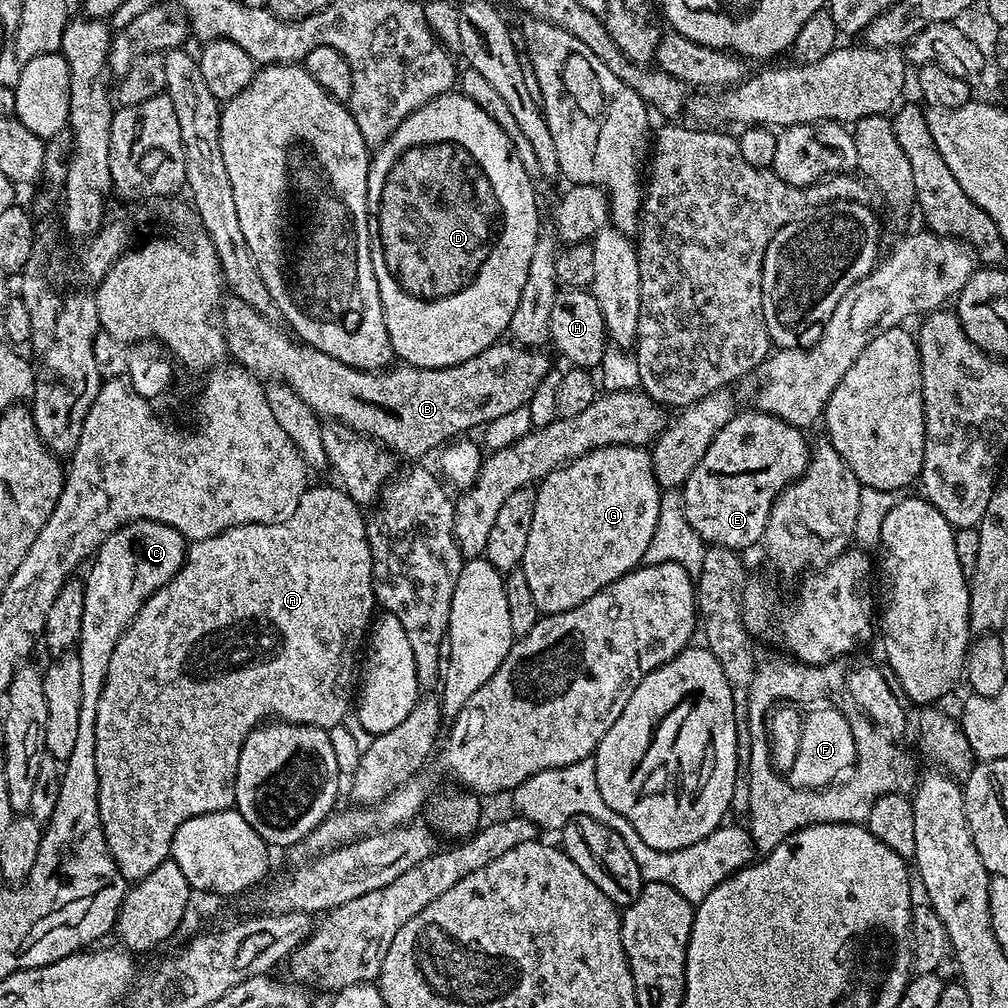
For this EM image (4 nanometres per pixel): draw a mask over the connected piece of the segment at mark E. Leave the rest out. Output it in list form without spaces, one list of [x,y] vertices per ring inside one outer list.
[[[751,410],[752,412],[737,411],[736,415],[718,430],[714,442],[702,454],[702,462],[690,470],[690,478],[682,485],[684,498],[684,513],[686,522],[694,528],[705,545],[743,550],[751,544],[759,545],[764,538],[764,531],[770,518],[772,501],[784,491],[788,485],[793,484],[808,465],[810,455],[810,443],[803,431],[793,424],[787,424],[777,416],[771,416],[768,412]]]

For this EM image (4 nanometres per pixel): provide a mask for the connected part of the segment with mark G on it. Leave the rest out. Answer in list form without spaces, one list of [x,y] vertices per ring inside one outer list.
[[[615,444],[595,448],[564,464],[539,481],[534,498],[534,518],[526,538],[523,569],[534,606],[541,614],[565,612],[598,594],[610,582],[633,571],[643,561],[646,546],[654,538],[662,489],[654,478],[652,453],[639,444]]]

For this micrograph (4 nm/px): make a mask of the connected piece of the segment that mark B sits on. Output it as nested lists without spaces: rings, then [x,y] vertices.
[[[229,295],[223,301],[220,323],[228,342],[231,359],[235,363],[261,381],[277,380],[288,384],[299,394],[302,402],[306,402],[306,406],[314,409],[317,416],[337,424],[344,424],[352,431],[383,444],[397,457],[405,456],[408,462],[419,461],[416,459],[426,455],[431,448],[439,449],[455,441],[461,434],[471,433],[468,432],[471,428],[483,429],[496,418],[527,405],[534,390],[538,390],[538,382],[542,382],[542,378],[550,371],[550,364],[543,356],[543,351],[525,348],[524,345],[515,342],[491,344],[489,348],[482,350],[482,354],[474,354],[474,358],[466,358],[466,362],[445,368],[396,366],[400,368],[393,367],[391,370],[378,372],[358,370],[354,366],[346,366],[346,362],[338,362],[338,358],[330,358],[330,354],[322,354],[322,350],[293,338],[279,323],[266,319],[262,314],[258,314],[258,310],[254,310],[254,306],[246,306],[246,302],[242,302],[234,295]]]

